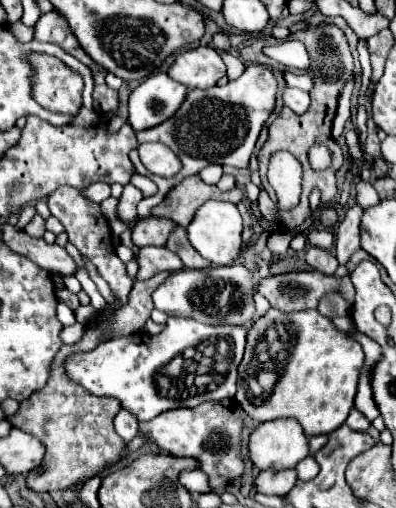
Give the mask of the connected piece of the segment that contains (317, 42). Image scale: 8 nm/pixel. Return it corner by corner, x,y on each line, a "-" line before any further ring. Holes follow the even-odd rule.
319,27
319,29
307,29
307,31
299,31
299,33
291,33
291,39
301,41
307,47
307,53
311,57
311,65
315,69
315,89
311,91
311,107
305,115
295,115
293,111
283,109
279,113
277,119
273,119
271,127
269,127
269,139
265,143
265,147
259,153
259,173
261,173
261,181
263,185
267,185
269,191
269,183
267,183
267,163
271,159
271,155
275,151
289,151
293,153
301,165
303,165
303,193
301,193
301,201
293,211
283,213
283,223
285,227
291,231
295,227
299,227
307,213
309,213
309,193
311,189
319,189
321,191
321,201
323,204
329,203
337,194
337,181
335,174
337,170
343,165
343,151
335,139
331,137
331,121
335,117
335,109
337,109
337,97
341,93
341,89
345,87
347,79
353,77
353,57
347,45
347,39
343,35
341,29
337,27
-
313,143
323,143
329,147
333,163
325,169
325,171
313,171
309,165
309,149

